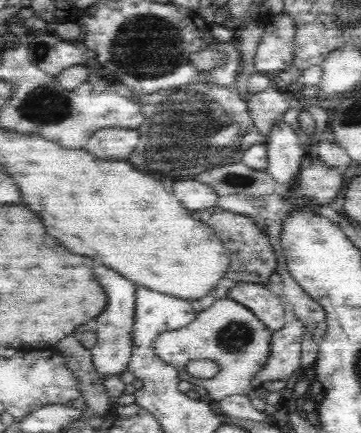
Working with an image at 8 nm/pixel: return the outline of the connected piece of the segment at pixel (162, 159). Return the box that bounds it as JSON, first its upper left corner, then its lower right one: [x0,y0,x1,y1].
[127,86,261,180]

